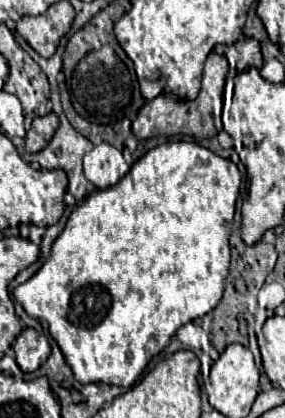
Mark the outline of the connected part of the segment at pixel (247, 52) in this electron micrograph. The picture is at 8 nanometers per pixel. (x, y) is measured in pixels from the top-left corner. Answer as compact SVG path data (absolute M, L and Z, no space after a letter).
M252 38L239 40L229 46L225 57L229 64L228 77L230 78L234 78L236 73L246 71L250 67L261 69L264 64L260 43Z

